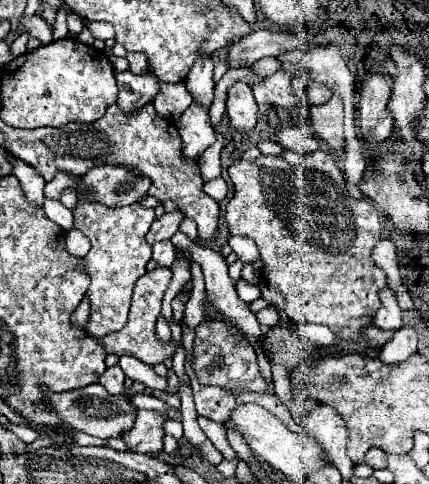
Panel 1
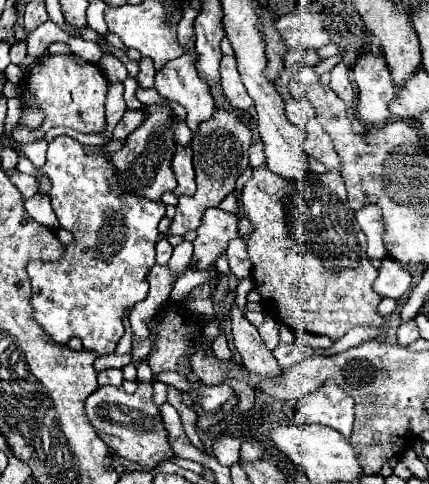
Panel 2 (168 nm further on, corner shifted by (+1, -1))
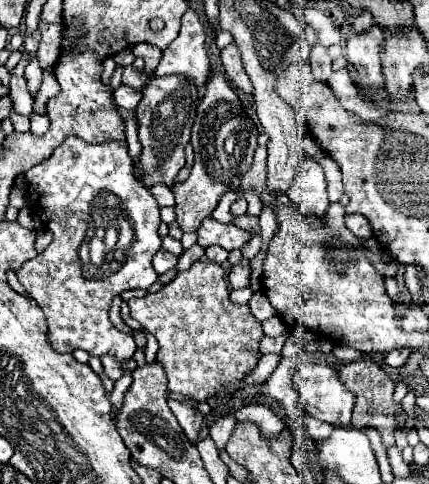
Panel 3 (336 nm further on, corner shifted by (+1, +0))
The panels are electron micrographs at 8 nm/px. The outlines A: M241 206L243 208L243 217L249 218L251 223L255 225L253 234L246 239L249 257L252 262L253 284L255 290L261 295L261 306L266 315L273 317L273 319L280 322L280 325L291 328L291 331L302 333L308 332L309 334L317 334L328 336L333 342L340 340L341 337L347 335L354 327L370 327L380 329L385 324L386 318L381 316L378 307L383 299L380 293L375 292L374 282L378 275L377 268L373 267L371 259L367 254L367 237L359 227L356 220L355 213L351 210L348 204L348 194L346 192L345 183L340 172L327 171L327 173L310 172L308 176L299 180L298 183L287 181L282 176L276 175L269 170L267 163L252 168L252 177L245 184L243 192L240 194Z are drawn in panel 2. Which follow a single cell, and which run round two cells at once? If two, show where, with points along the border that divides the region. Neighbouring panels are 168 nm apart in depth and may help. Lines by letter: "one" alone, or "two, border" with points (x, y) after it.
A: one

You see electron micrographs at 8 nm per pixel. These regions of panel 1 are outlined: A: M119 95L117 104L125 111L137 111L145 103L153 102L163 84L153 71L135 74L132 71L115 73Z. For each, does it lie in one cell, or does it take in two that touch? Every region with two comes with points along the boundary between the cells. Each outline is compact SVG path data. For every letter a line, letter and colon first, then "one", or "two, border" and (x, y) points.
A: one

